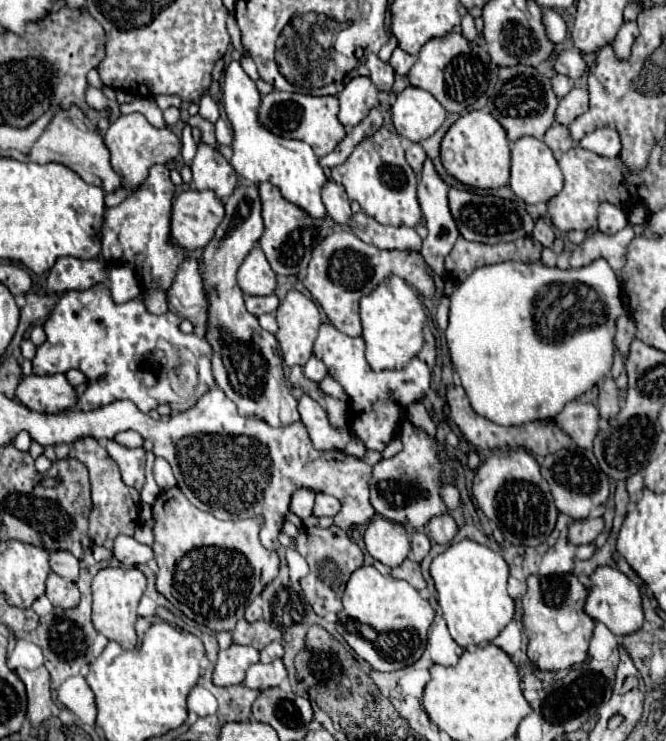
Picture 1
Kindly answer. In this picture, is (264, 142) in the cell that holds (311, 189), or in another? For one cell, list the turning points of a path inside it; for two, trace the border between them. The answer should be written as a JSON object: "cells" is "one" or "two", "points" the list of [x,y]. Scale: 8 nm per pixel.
{"cells":"one","points":[[311,188],[285,156]]}

